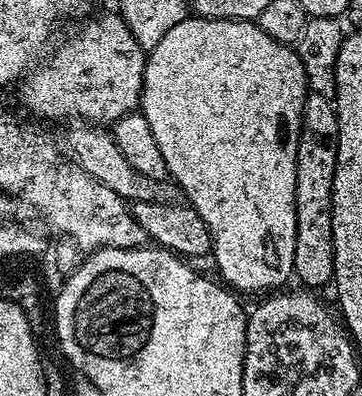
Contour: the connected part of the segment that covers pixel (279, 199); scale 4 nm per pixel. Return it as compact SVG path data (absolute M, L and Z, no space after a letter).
M188 17L182 19L177 25L173 25L173 29L169 29L169 33L165 33L165 37L161 37L161 41L157 41L157 45L147 55L147 64L145 65L145 73L143 74L143 97L141 100L141 113L145 117L145 121L149 121L149 129L153 129L153 141L157 141L157 149L161 149L161 157L165 157L165 165L167 166L168 176L174 183L182 189L186 202L201 217L201 221L205 223L211 234L211 255L215 259L215 267L219 270L218 278L222 280L228 288L239 291L263 291L262 293L271 293L276 289L282 288L288 278L293 275L293 249L295 248L295 182L297 181L297 145L299 144L299 130L303 124L303 106L307 100L309 88L307 78L305 77L305 65L301 65L301 57L298 50L294 46L286 43L278 43L273 41L273 37L269 37L269 33L265 33L260 29L258 22L250 19L204 19L200 17Z

